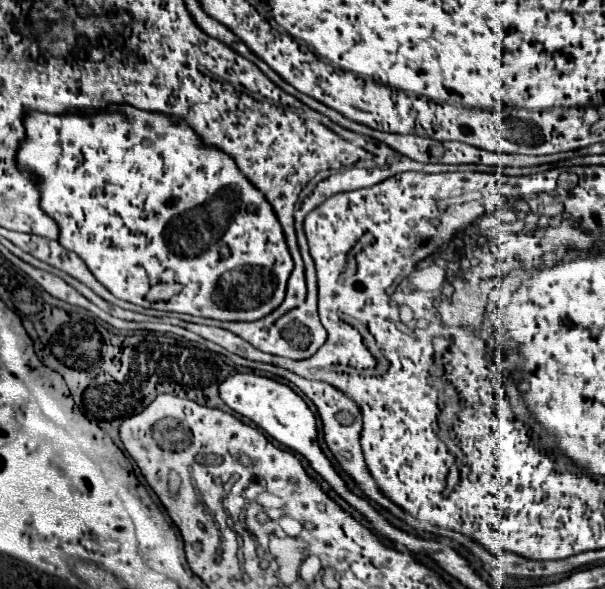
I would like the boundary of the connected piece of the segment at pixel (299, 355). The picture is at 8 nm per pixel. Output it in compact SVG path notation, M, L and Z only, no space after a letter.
M304 266L304 276L306 276L306 298L304 300L300 300L298 304L282 302L272 314L268 314L256 322L218 322L218 320L208 320L208 318L190 318L190 316L184 316L184 320L230 330L236 336L250 342L254 348L268 352L268 354L274 354L274 356L284 356L284 358L292 358L292 360L306 360L310 356L314 356L318 352L318 348L326 342L326 330L320 324L318 310L316 310L316 280L312 278L312 274L308 274L306 266Z

